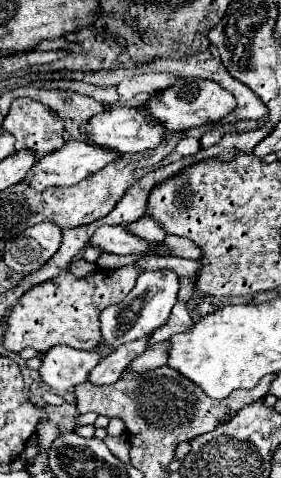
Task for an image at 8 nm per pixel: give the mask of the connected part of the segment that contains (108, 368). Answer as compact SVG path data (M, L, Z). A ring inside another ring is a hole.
M142 336L140 340L132 340L132 342L122 344L120 348L116 348L110 356L106 356L106 358L90 372L88 382L98 384L98 386L102 386L102 384L114 384L114 382L120 378L122 370L124 370L136 356L140 356L140 354L144 352L144 348L146 348L146 344L148 344L148 338L150 338L150 336Z

